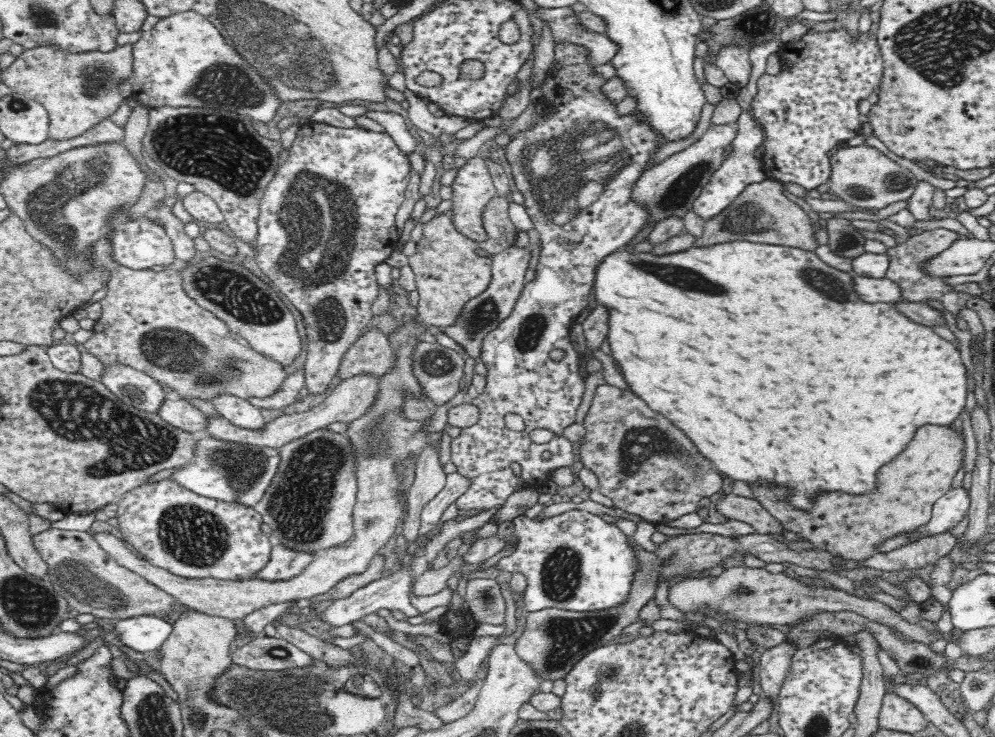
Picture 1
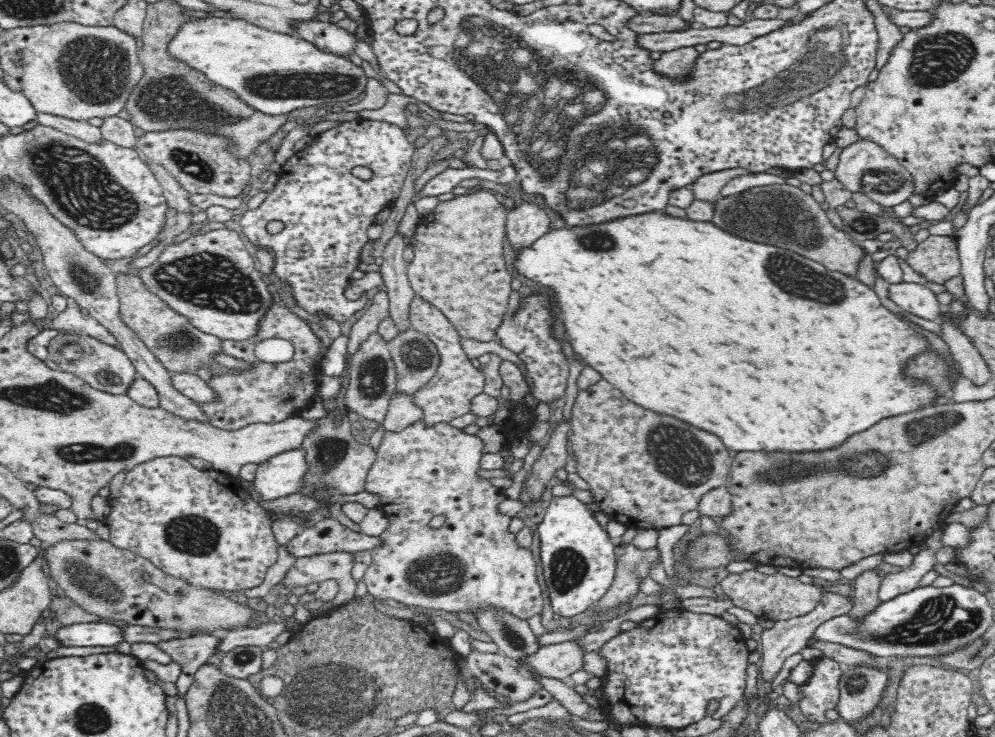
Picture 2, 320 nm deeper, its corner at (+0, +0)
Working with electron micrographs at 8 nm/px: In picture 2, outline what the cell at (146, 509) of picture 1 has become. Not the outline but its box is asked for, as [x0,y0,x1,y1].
[107,457,278,592]

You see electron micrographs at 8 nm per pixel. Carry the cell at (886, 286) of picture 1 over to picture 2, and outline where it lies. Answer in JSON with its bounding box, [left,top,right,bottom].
[889,281,944,322]

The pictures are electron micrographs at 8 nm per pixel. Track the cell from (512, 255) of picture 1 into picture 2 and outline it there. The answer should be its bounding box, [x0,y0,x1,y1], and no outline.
[505,200,550,250]

